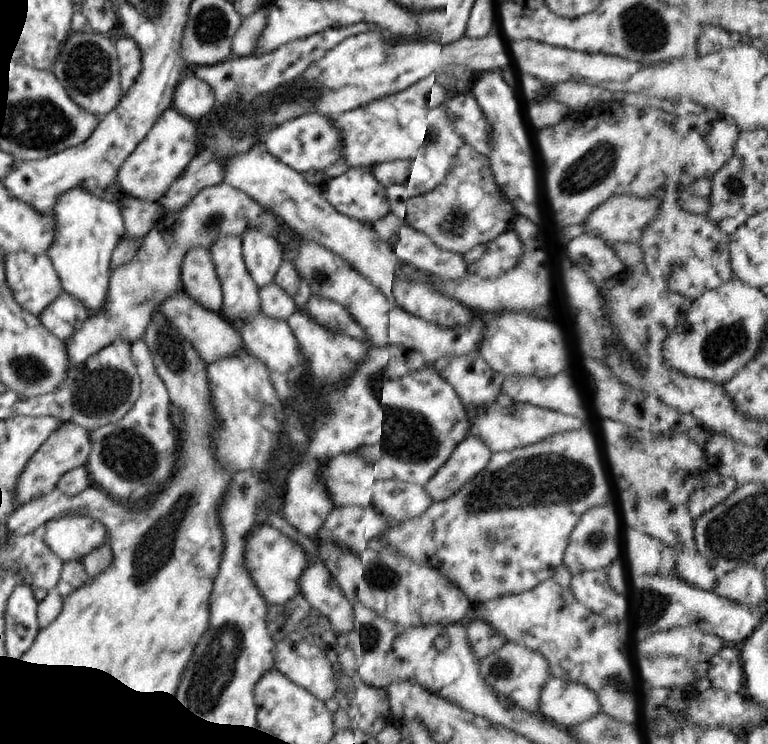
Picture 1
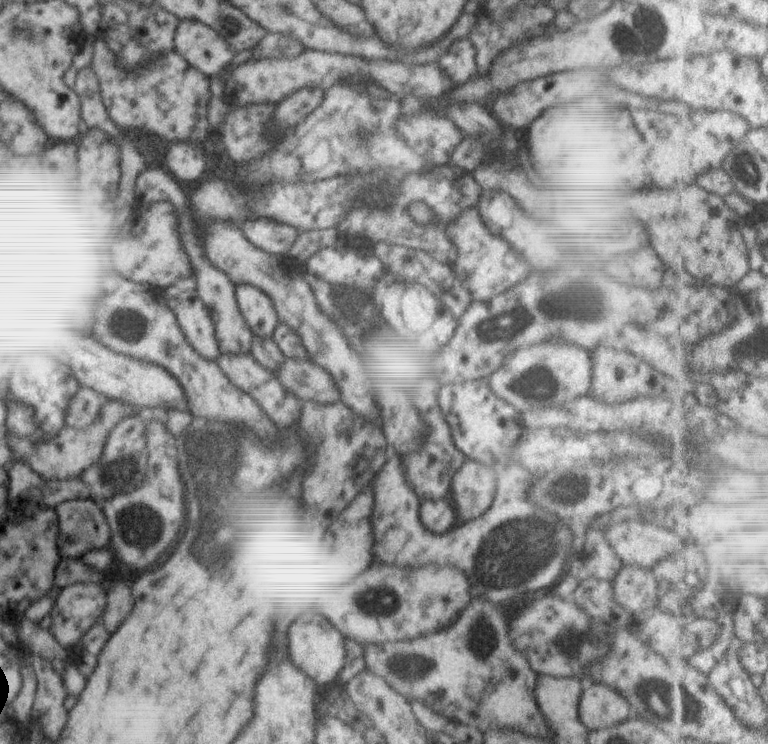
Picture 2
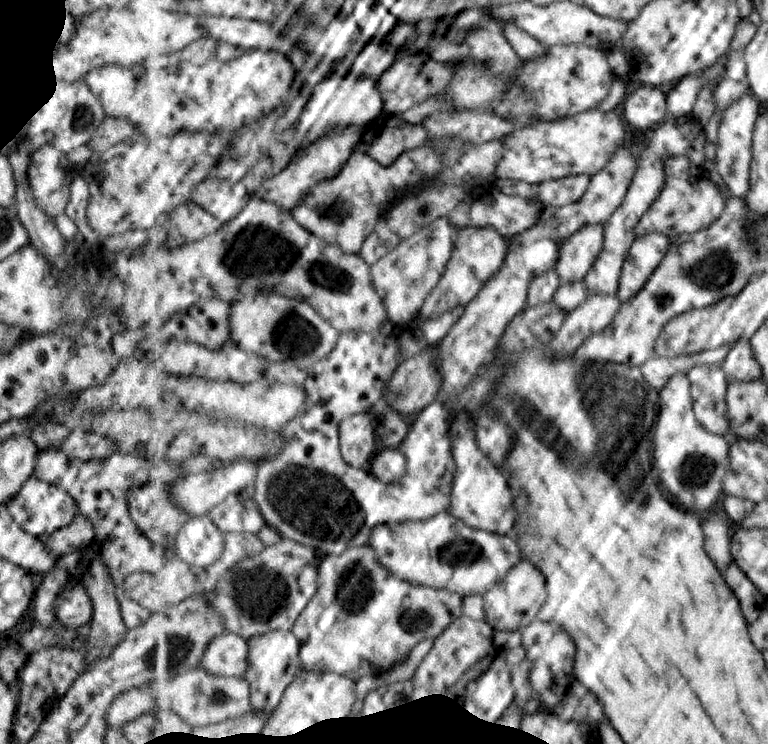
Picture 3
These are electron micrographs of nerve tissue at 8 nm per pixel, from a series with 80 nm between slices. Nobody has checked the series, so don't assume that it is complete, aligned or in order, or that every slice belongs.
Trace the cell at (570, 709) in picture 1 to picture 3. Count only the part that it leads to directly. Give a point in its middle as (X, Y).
(229, 656)

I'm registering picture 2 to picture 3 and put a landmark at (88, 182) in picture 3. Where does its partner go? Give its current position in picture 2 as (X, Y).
(745, 228)

